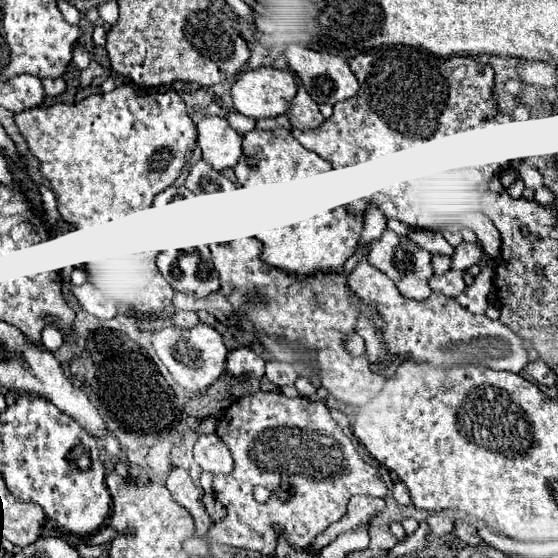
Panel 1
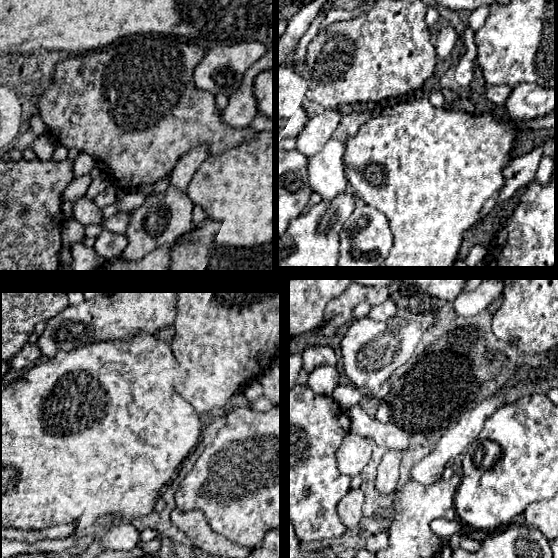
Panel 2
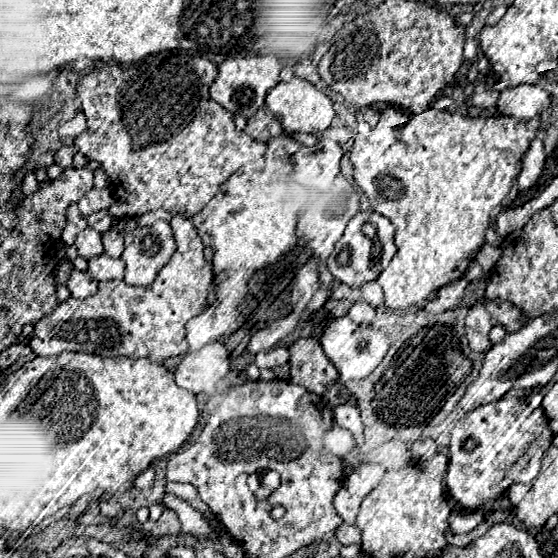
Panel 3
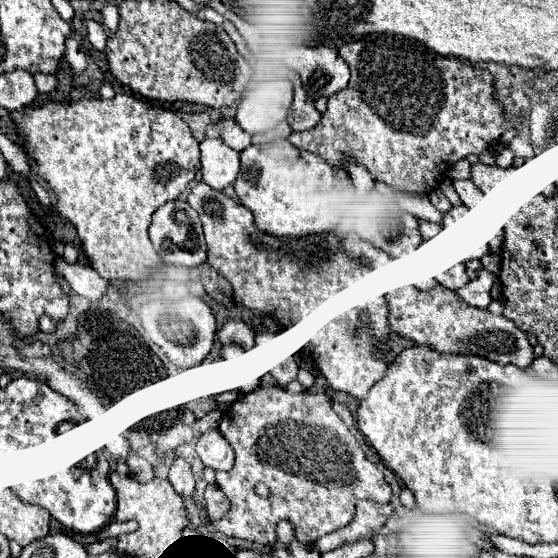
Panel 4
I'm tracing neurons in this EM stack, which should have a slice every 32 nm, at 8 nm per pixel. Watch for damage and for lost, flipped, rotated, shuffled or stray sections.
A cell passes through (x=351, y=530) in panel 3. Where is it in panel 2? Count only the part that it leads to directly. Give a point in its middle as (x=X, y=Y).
(x=377, y=542)

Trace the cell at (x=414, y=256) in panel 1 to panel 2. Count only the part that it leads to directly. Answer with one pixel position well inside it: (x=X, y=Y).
(x=157, y=222)

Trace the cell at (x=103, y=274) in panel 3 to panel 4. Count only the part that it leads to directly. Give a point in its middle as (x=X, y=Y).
(x=453, y=278)

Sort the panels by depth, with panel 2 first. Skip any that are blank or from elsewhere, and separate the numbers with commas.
2, 4, 1, 3

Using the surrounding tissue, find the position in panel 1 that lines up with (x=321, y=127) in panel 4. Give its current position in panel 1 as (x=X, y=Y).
(x=328, y=131)

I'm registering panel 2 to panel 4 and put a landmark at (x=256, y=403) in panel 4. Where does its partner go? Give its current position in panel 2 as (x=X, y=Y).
(x=313, y=403)

